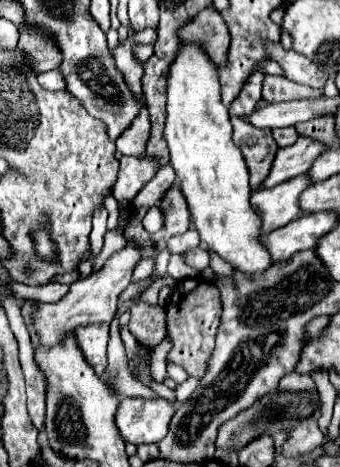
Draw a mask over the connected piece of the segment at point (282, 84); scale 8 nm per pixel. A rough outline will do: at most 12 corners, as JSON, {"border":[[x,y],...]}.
{"border":[[265,74],[262,97],[269,103],[314,99],[322,89]]}

